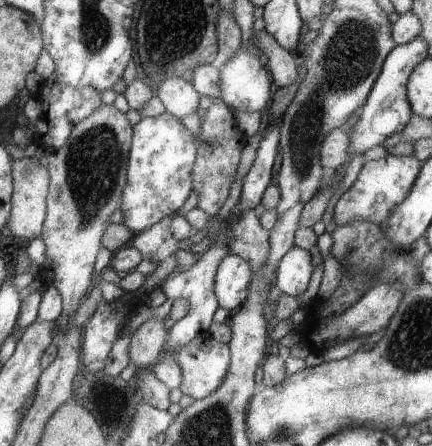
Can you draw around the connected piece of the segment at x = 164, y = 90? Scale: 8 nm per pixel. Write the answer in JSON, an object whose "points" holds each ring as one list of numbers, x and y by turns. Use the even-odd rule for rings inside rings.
{"points":[[177,76,166,77,154,88,154,95,162,102,165,112,176,118,194,113,200,97,190,82]]}

